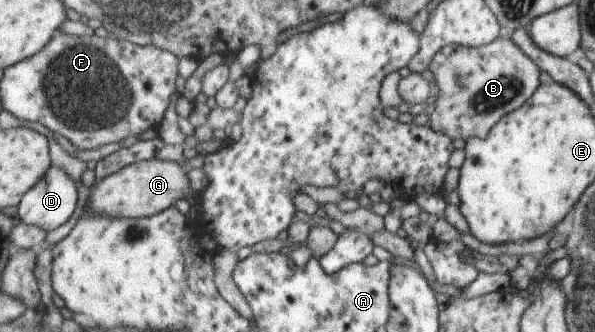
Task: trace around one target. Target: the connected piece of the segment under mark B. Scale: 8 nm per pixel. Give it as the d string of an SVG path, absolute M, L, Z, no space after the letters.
M508 34L502 35L499 40L480 48L455 44L446 45L440 49L435 60L431 62L430 71L437 84L435 89L437 95L433 95L429 102L434 104L434 113L428 117L426 126L456 140L465 141L468 137L485 139L494 126L508 113L527 104L535 95L536 89L540 87L540 81L538 81L540 71L536 67L536 62L532 61L532 58L528 57L523 50L520 50L520 46L516 45L516 42L512 41Z

